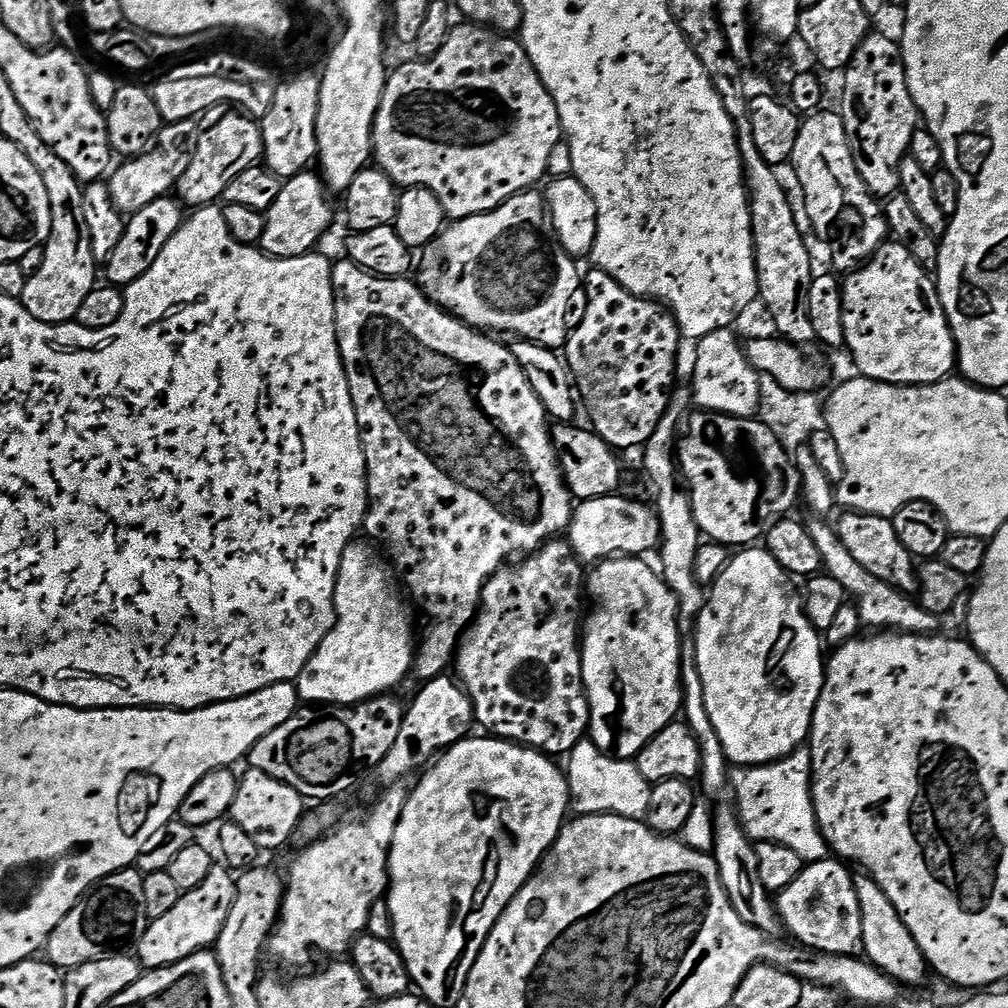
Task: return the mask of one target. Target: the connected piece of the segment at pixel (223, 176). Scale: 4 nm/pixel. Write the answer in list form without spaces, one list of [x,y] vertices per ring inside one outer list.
[[[244,110],[224,112],[213,124],[204,124],[198,134],[198,146],[188,157],[174,185],[174,192],[185,205],[192,204],[193,209],[202,208],[206,204],[216,204],[223,197],[226,186],[242,174],[251,164],[260,164],[264,155],[264,129],[259,119],[253,119]]]

